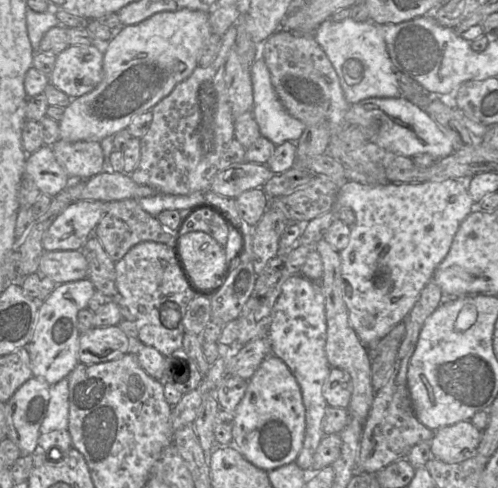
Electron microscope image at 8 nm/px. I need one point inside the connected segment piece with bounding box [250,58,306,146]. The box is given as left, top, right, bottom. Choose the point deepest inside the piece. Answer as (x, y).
(275, 123)

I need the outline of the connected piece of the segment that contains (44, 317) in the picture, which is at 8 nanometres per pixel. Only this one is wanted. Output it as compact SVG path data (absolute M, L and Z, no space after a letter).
M88 279L56 285L43 303L38 303L37 323L27 348L34 377L54 385L66 378L79 363L79 337L77 314L88 309L88 302L95 292Z

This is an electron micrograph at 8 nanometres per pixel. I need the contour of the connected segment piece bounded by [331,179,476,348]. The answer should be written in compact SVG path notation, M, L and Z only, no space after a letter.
M447 179L442 182L424 182L424 183L387 183L384 185L370 186L354 181L343 181L331 212L336 214L342 208L351 208L356 215L356 222L351 227L350 238L347 246L341 250L341 270L344 279L344 301L346 303L349 321L362 343L370 348L371 345L377 343L384 338L399 323L403 322L426 284L432 280L433 274L437 266L447 256L453 238L461 224L461 222L476 208L467 190L467 183L463 180Z

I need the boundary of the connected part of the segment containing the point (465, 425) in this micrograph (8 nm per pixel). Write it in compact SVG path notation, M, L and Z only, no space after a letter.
M468 420L442 427L430 440L431 457L448 464L467 460L477 453L482 432Z

